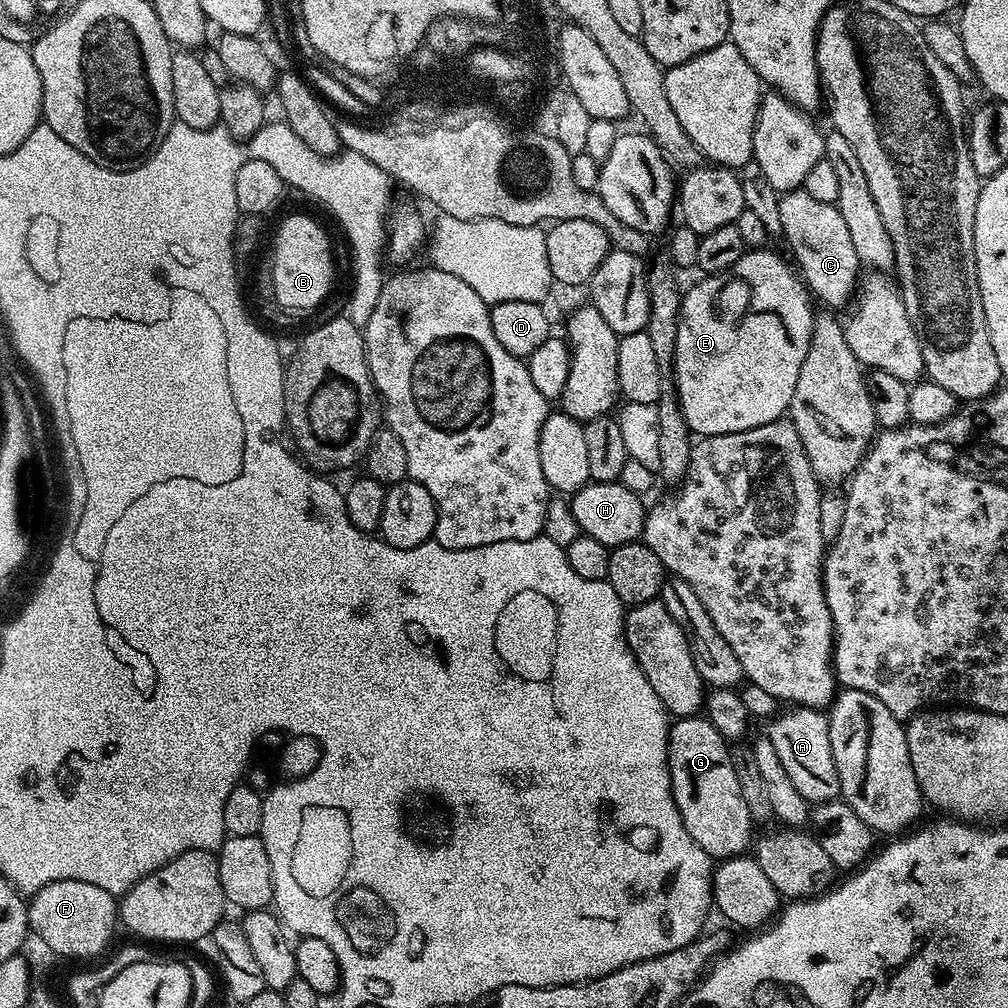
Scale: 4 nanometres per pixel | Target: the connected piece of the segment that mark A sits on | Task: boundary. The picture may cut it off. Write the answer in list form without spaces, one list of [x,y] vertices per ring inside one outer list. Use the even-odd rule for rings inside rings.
[[[788,706],[771,717],[766,729],[768,741],[774,746],[794,790],[802,794],[809,805],[821,804],[840,796],[838,770],[834,770],[834,754],[830,754],[830,734],[828,733],[828,717],[816,708]]]

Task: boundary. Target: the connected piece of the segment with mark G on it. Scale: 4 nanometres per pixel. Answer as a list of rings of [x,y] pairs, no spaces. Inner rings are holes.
[[[703,715],[682,716],[671,721],[668,730],[668,773],[672,797],[678,806],[678,814],[682,814],[682,826],[686,826],[686,834],[690,834],[690,838],[713,858],[739,856],[750,848],[748,820],[732,805],[740,800],[740,776],[728,757],[728,748],[729,741],[718,734],[718,730],[714,730],[714,726]]]

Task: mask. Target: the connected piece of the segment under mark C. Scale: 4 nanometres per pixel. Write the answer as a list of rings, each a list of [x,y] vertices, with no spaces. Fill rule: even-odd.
[[[802,190],[785,192],[780,197],[778,215],[782,218],[782,240],[788,243],[791,259],[809,293],[829,309],[847,309],[856,291],[862,265],[858,250],[854,250],[850,230],[836,205],[817,202]]]

